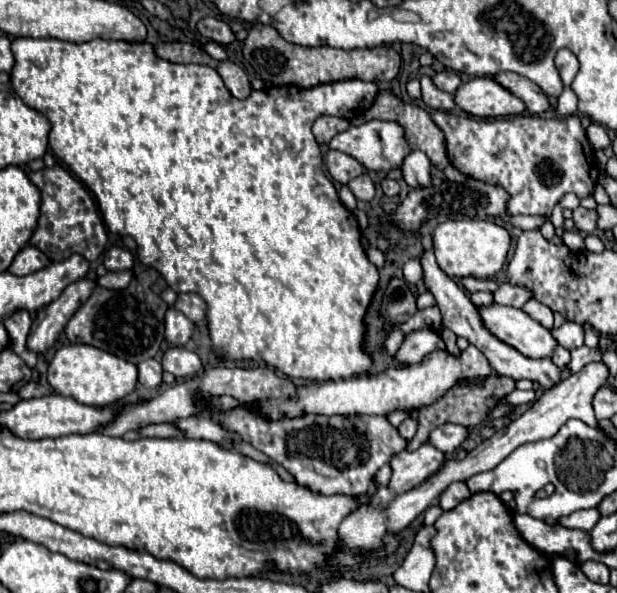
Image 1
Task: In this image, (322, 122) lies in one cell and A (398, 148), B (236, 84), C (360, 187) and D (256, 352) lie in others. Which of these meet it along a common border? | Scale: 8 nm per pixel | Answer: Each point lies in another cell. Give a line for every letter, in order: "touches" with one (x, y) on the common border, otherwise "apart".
A: touches (336, 134)
B: apart
C: apart
D: touches (316, 119)

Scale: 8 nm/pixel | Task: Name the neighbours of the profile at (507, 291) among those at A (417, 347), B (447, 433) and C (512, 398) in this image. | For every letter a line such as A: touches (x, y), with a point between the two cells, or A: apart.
A: apart
B: apart
C: apart

